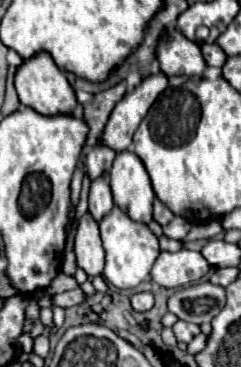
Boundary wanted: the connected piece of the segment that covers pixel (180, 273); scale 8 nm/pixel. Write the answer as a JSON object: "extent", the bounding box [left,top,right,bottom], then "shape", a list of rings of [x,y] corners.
{"extent":[151,250,209,288],"shape":[[[179,250],[179,252],[161,252],[153,264],[151,278],[159,286],[177,288],[193,280],[199,280],[207,272],[209,272],[209,264],[201,256],[201,252]]]}

